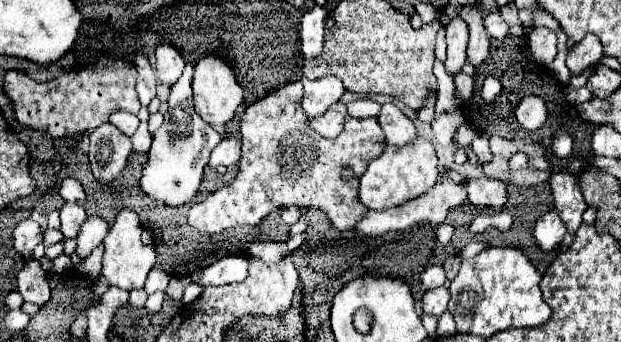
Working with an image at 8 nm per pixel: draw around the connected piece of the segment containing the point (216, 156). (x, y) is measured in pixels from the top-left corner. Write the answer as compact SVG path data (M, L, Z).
M224 138L220 146L216 146L216 150L210 156L210 164L218 166L234 166L240 160L240 140L238 138Z

